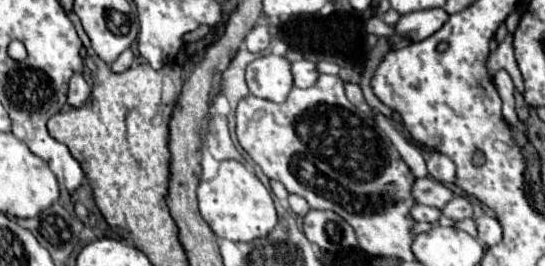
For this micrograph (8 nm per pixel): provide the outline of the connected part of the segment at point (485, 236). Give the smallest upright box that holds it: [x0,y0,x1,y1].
[476,215,502,247]

